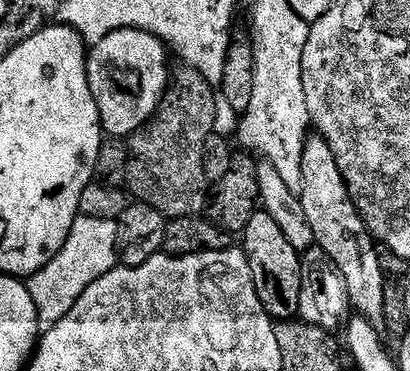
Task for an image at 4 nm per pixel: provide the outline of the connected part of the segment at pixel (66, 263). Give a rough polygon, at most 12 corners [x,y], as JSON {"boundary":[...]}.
{"boundary":[[77,216],[26,281],[41,330],[117,268],[117,222]]}

